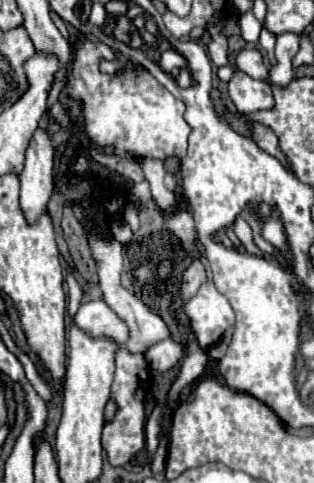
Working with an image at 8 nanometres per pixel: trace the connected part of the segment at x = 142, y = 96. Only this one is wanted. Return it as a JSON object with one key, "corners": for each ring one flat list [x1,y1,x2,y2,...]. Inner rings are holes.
{"corners":[[85,39,75,53,69,95,71,99,83,99,85,135,93,141,93,145,115,145,117,155,127,155,133,151,137,157,181,159,185,155,187,137,191,131,183,119,185,105,147,71,103,75,99,71,99,61,103,57,115,59,115,51,103,43,93,43,89,39]]}

